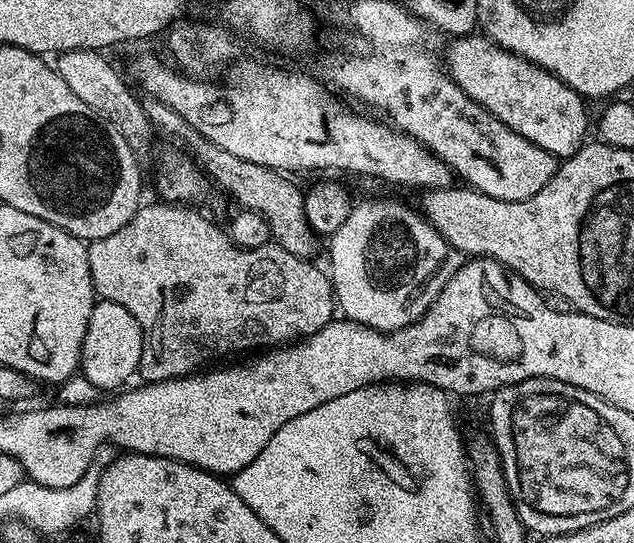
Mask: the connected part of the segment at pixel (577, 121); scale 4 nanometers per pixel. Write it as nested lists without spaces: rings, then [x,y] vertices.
[[[482,35],[456,37],[445,49],[447,74],[485,111],[492,113],[505,127],[517,131],[521,139],[537,143],[556,159],[572,157],[588,140],[588,102],[573,87],[531,61],[501,48]]]

